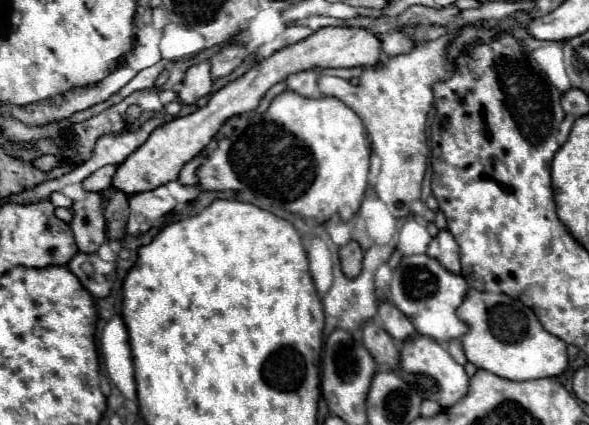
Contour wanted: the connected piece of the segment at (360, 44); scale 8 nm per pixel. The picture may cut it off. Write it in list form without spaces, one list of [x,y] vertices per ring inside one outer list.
[[[320,28],[316,30],[306,40],[286,46],[274,52],[272,56],[268,56],[266,60],[260,60],[258,64],[254,64],[244,76],[240,76],[238,80],[214,92],[210,102],[198,112],[186,118],[176,118],[156,128],[150,134],[150,138],[118,166],[112,178],[112,190],[118,190],[126,198],[130,198],[138,192],[154,190],[162,184],[176,180],[182,166],[190,162],[194,156],[198,156],[208,146],[208,142],[214,138],[214,134],[224,126],[228,118],[256,110],[262,96],[274,84],[284,82],[286,76],[308,72],[308,70],[324,70],[324,68],[354,68],[354,66],[374,68],[374,64],[378,64],[378,52],[380,52],[378,38],[364,28]]]

